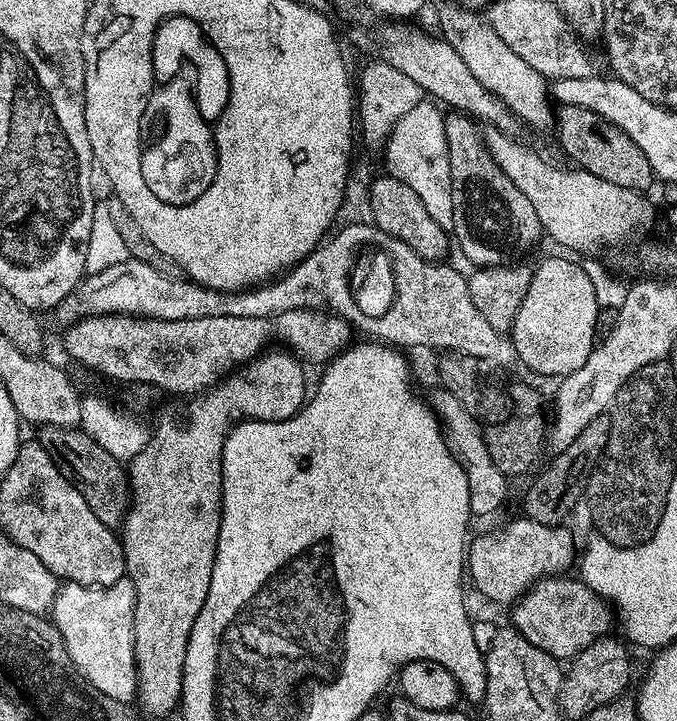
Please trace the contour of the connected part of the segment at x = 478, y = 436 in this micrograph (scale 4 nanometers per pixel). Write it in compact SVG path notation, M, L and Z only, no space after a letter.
M436 386L432 393L427 393L426 399L428 407L436 415L440 428L444 431L444 440L448 444L448 449L452 451L462 470L466 470L466 478L470 486L470 510L473 517L494 515L508 496L510 480L500 473L498 466L494 466L494 458L490 458L482 424L476 421L476 416L472 413L473 409L469 405L458 402L458 398L454 398L454 394L450 394L442 386Z

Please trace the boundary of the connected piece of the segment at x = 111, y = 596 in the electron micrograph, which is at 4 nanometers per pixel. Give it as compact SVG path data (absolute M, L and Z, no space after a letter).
M125 578L109 588L87 588L65 583L57 591L50 609L51 623L62 634L62 642L84 679L102 694L110 694L123 704L137 699L136 664L134 654L134 606L136 591Z

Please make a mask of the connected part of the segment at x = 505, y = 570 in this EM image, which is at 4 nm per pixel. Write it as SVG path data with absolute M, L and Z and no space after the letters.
M527 518L519 519L510 521L505 528L500 528L489 536L480 536L476 541L473 539L466 548L466 572L470 577L471 587L473 584L486 599L493 600L496 604L512 606L533 584L547 576L567 573L567 568L571 564L573 567L578 560L578 544L576 548L576 540L568 526L553 526Z

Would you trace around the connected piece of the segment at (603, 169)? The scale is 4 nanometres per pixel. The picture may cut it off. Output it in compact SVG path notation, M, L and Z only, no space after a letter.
M560 104L554 116L555 132L557 138L560 139L561 150L572 159L569 161L583 172L589 172L598 178L606 178L606 182L614 182L614 186L622 186L631 192L647 193L648 187L654 184L652 167L650 162L646 162L642 150L638 150L638 146L634 146L634 142L622 130L618 130L612 124L607 124L601 116L594 114L594 110L586 110L582 106Z

